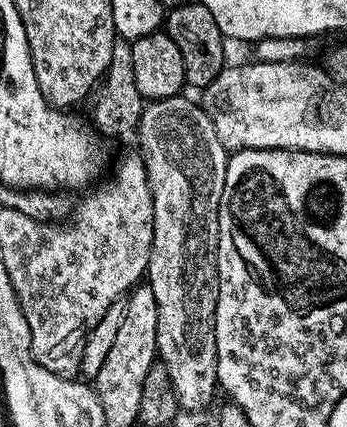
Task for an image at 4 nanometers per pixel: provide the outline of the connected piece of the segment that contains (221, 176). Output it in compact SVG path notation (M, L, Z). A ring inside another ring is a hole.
M187 95L178 97L165 97L160 101L144 104L143 114L139 120L137 138L142 156L147 166L147 179L151 187L151 198L153 199L153 243L151 254L145 274L146 284L153 291L153 299L157 299L157 355L161 364L169 371L169 379L173 383L173 391L179 400L180 410L203 409L217 394L217 339L215 338L215 312L217 311L217 299L219 298L219 272L215 256L219 246L219 204L223 198L225 187L225 171L227 170L227 159L229 150L223 146L221 139L217 139L217 127L210 113L203 108L198 100L190 101Z

